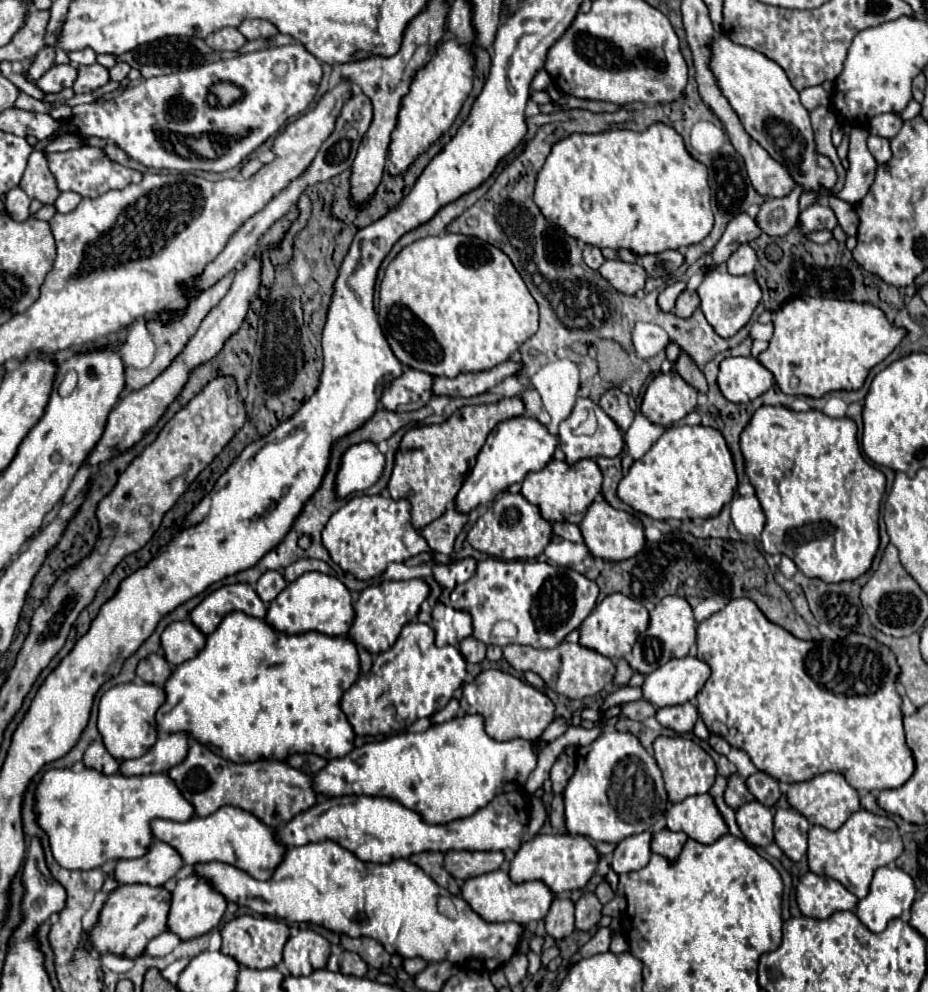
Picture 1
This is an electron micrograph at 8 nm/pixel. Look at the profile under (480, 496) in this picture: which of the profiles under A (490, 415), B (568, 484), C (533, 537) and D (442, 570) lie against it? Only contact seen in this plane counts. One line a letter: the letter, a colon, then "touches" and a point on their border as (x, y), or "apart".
A: touches (480, 450)
B: touches (537, 470)
C: touches (500, 493)
D: apart

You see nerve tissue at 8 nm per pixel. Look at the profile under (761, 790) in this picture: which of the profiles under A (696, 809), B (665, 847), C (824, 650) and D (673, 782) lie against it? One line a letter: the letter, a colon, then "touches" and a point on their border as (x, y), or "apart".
A: apart
B: apart
C: touches (770, 775)
D: apart

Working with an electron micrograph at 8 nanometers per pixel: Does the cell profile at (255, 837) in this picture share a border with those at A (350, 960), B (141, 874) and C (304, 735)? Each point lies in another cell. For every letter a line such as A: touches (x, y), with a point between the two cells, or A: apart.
A: apart
B: touches (172, 846)
C: apart

